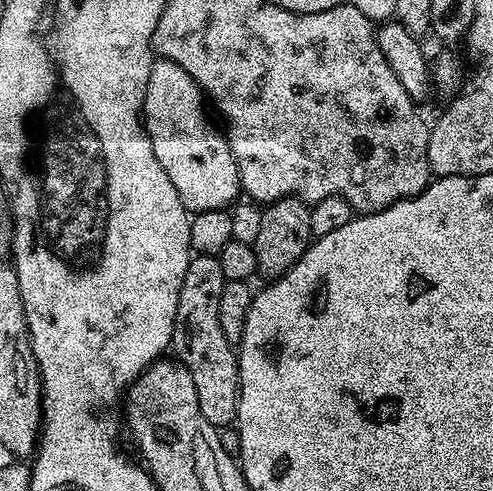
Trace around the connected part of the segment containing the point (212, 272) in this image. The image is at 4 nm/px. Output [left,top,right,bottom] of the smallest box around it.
[171,254,239,429]

